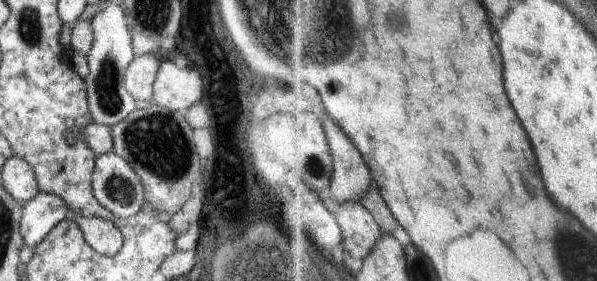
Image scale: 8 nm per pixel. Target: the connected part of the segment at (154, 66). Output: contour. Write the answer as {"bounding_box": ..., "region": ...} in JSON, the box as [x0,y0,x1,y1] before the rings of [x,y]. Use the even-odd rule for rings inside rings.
{"bounding_box":[124,53,160,102],"region":[[[151,53],[134,57],[134,60],[128,65],[124,84],[128,94],[135,101],[153,102],[153,84],[159,66],[160,60]]]}

